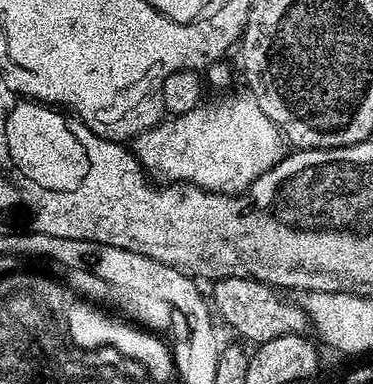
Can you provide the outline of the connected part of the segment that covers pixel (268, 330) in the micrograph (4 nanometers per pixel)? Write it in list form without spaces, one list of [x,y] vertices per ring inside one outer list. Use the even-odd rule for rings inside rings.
[[[223,278],[212,285],[213,300],[211,296],[211,308],[218,317],[222,316],[239,335],[245,340],[250,340],[250,345],[256,346],[263,342],[271,342],[271,338],[283,338],[283,334],[295,334],[296,336],[308,333],[311,325],[309,315],[305,313],[298,303],[284,300],[282,293],[278,289],[270,288],[268,284],[258,280],[248,280],[247,278]]]

